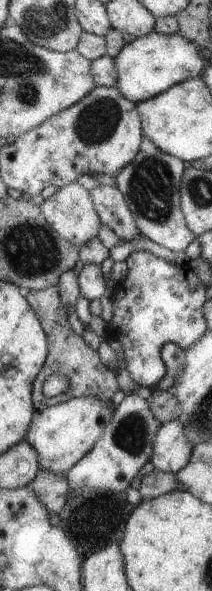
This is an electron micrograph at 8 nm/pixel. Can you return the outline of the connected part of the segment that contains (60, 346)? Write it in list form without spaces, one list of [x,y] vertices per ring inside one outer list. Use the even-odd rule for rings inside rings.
[[[49,287],[45,290],[32,290],[25,296],[30,307],[35,311],[36,317],[40,320],[42,329],[47,337],[48,353],[46,361],[35,377],[32,390],[32,403],[37,411],[42,411],[46,407],[64,403],[72,397],[84,397],[84,395],[96,395],[104,401],[118,399],[120,387],[118,386],[117,374],[106,367],[98,353],[84,343],[81,335],[72,330],[68,322],[68,313],[60,301],[60,294],[57,287]],[[52,375],[64,375],[70,381],[70,389],[58,397],[46,397],[42,391],[42,386],[48,377]]]

